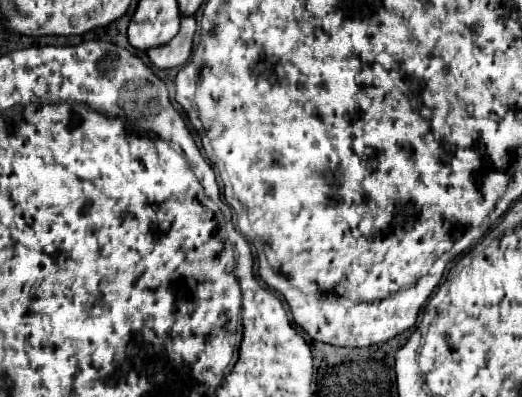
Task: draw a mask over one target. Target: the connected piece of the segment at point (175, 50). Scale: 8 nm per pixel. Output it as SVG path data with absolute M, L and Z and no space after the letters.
M183 17L181 19L181 29L177 37L171 39L171 43L163 47L153 47L147 51L151 63L159 69L171 69L183 65L193 49L193 37L195 37L195 19L193 17Z

